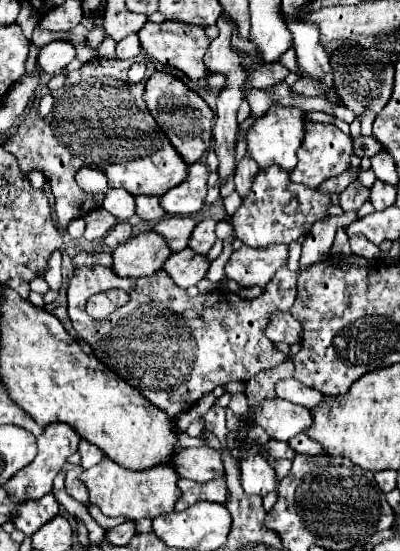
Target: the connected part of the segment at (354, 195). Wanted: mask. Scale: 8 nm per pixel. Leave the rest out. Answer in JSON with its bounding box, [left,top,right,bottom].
[340,181,370,211]

